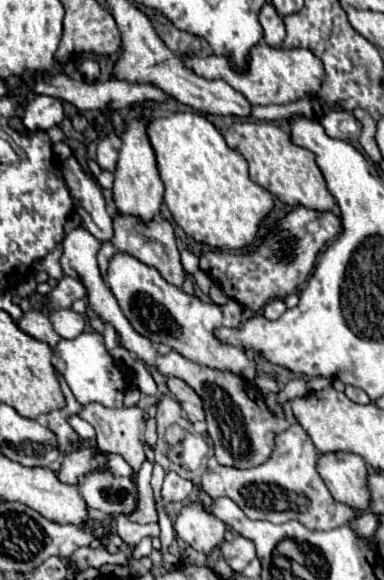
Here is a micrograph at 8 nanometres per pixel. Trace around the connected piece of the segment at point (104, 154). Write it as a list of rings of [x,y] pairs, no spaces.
[[[110,134],[106,138],[102,138],[98,142],[98,150],[96,150],[96,162],[102,170],[116,170],[116,162],[118,162],[118,152],[120,152],[120,138],[116,134]]]

